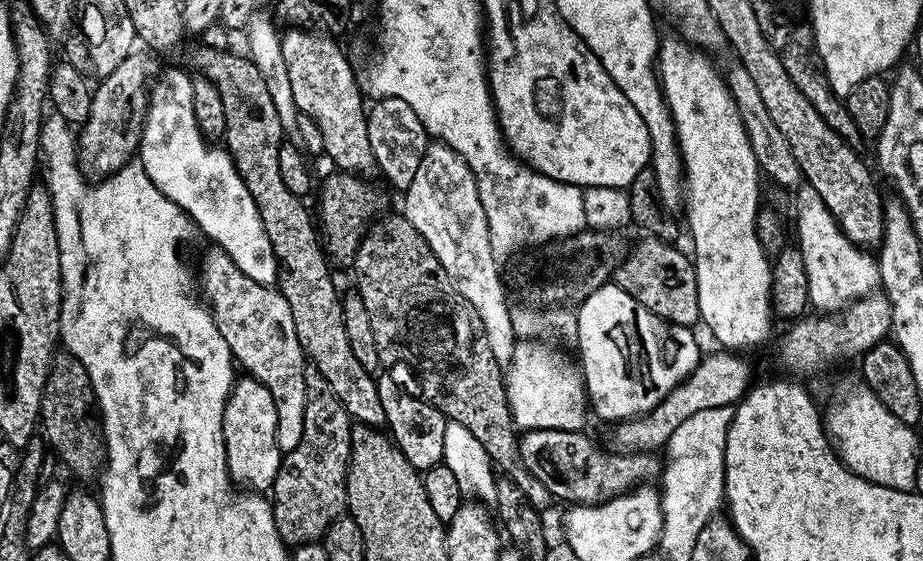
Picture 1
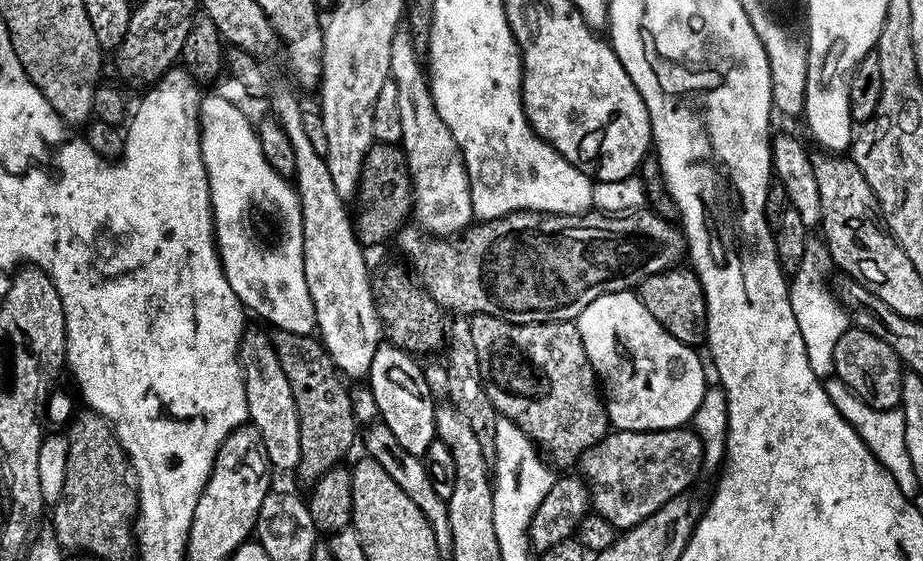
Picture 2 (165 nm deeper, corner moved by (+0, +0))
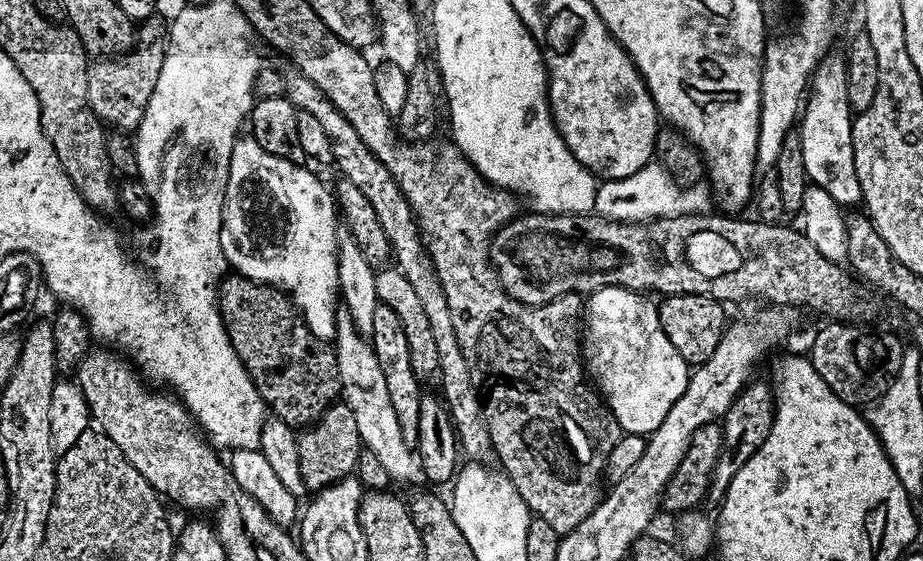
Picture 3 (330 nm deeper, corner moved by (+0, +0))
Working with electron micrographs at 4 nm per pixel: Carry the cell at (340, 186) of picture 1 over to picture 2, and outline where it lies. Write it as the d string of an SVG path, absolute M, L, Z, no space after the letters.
M376 142L365 156L360 184L354 197L354 227L361 245L380 244L397 235L413 215L413 184L408 159L400 144Z

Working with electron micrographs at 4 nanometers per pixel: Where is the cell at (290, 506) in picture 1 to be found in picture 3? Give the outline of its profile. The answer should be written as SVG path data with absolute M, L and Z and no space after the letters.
M234 274L234 288L228 292L226 302L220 302L220 317L224 320L238 358L246 366L250 378L275 419L286 422L293 430L303 430L315 424L328 408L337 403L341 395L340 375L333 345L310 334L291 299L280 289Z

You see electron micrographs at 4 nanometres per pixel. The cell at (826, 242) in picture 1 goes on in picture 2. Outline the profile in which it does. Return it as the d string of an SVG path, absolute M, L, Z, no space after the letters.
M813 243L806 250L806 254L802 258L800 268L791 277L788 286L788 297L790 298L790 306L794 310L794 319L798 322L798 330L802 332L802 343L806 345L806 358L810 358L810 370L814 370L814 374L821 378L831 377L834 373L834 346L838 346L838 338L842 338L842 334L850 326L848 314L840 301L836 299L833 289L824 285L824 271L830 268L830 257L827 247L823 243Z

